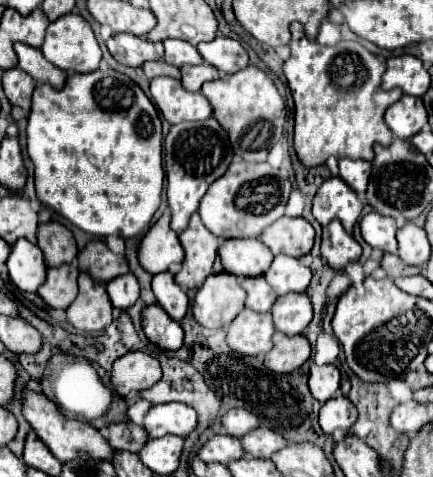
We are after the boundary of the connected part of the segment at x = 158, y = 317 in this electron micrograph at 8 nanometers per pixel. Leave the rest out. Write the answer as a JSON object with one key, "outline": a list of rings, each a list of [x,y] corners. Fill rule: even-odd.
{"outline":[[[156,303],[144,307],[142,329],[144,329],[148,341],[158,345],[160,349],[176,351],[182,347],[184,331],[182,331],[180,323],[170,319],[170,315],[166,315],[166,311],[162,311],[162,307],[158,307]]]}

